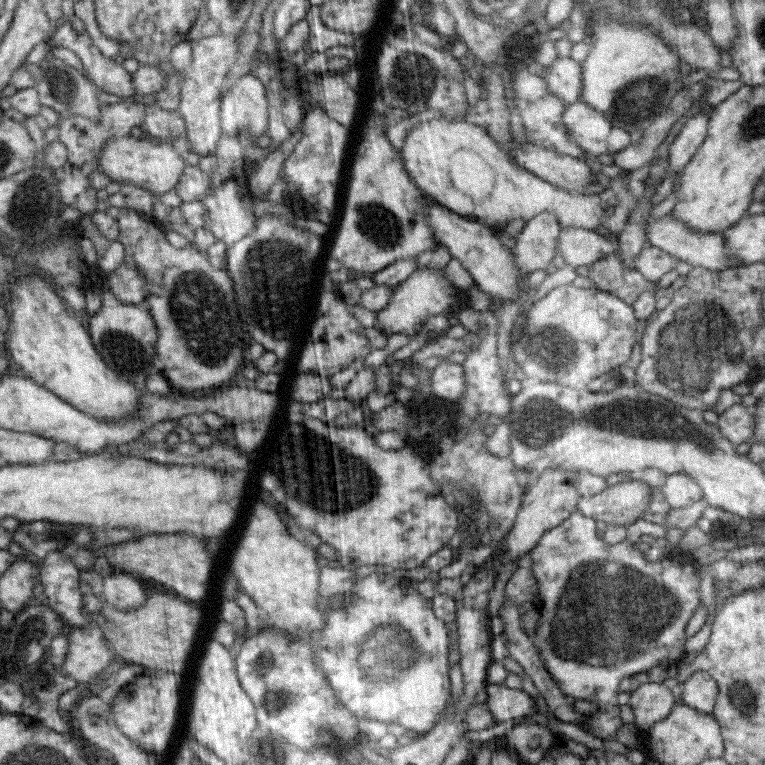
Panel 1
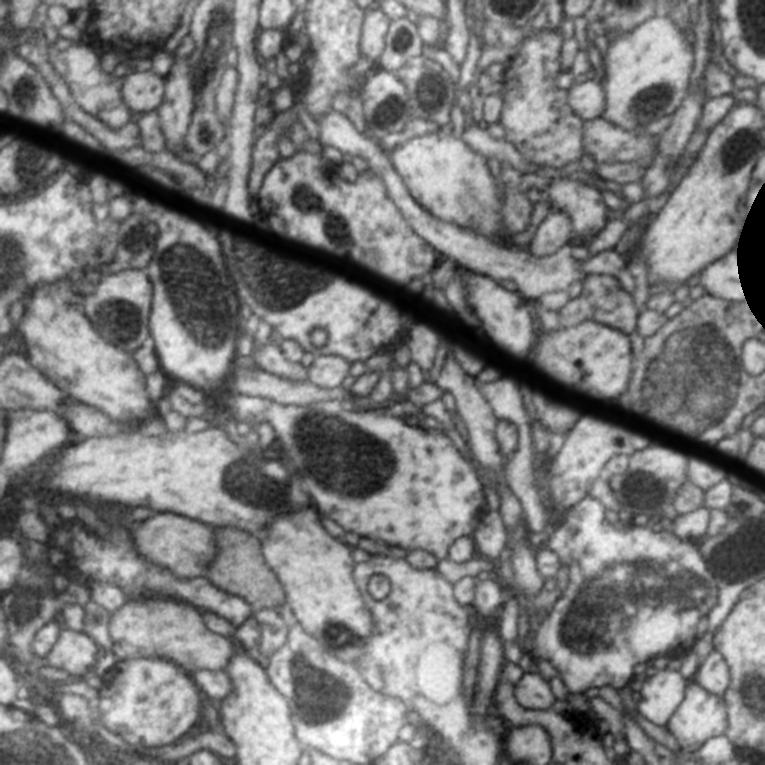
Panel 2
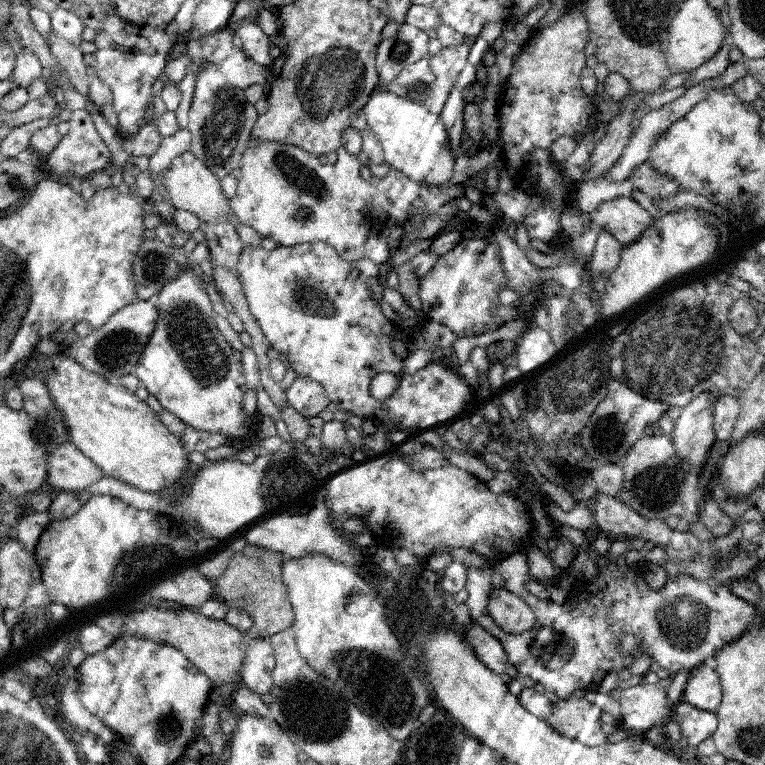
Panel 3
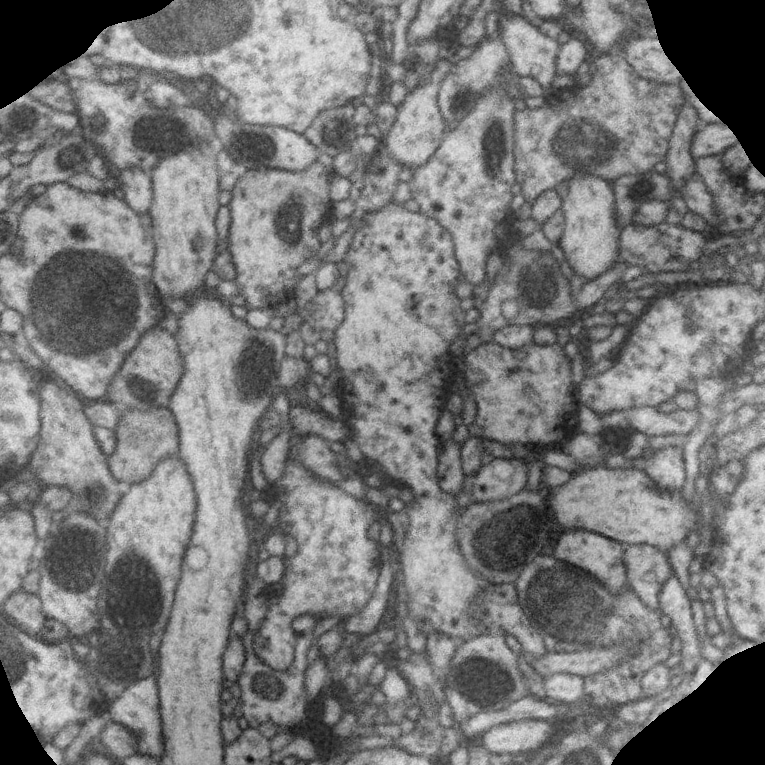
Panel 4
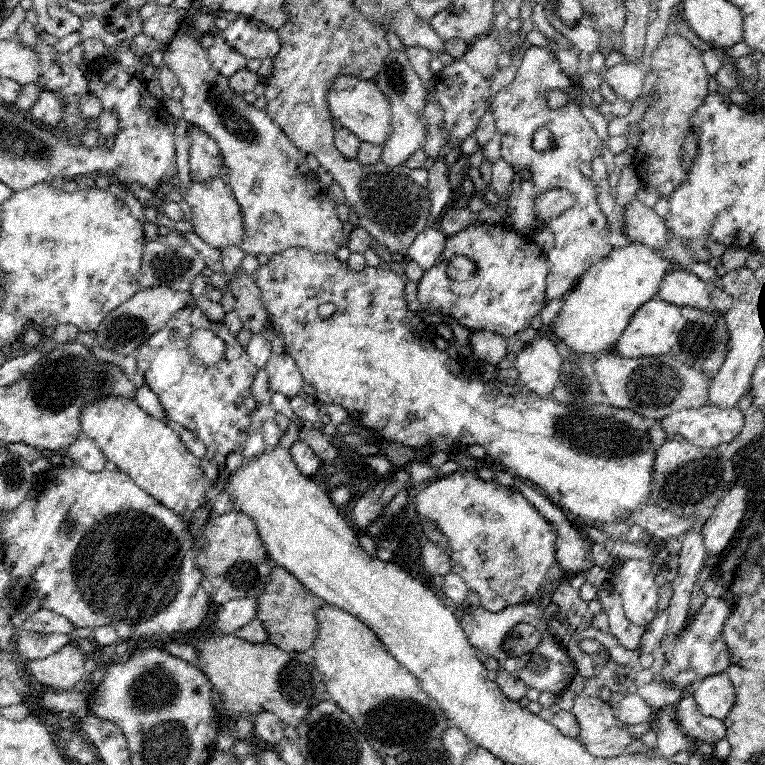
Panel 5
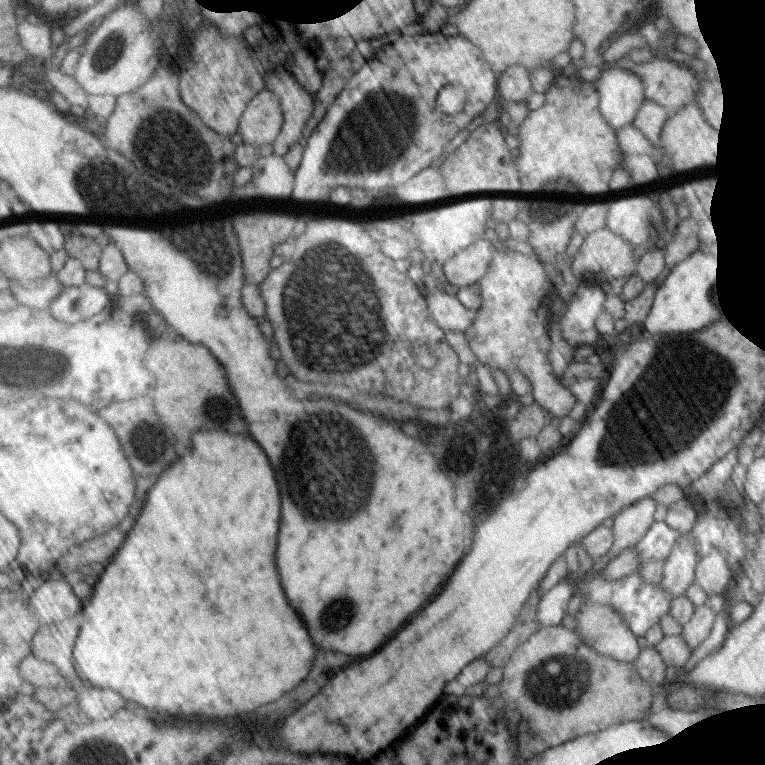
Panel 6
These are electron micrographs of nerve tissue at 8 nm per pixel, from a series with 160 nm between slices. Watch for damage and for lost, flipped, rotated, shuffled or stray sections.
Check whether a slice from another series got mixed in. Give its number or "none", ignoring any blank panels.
6

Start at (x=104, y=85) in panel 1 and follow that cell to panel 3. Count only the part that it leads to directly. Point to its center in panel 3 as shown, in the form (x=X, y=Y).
(x=131, y=77)

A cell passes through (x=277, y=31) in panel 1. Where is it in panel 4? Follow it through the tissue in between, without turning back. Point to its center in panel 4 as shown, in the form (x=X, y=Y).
(x=658, y=60)

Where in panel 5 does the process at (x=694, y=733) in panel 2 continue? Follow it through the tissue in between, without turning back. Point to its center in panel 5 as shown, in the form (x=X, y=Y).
(x=701, y=729)

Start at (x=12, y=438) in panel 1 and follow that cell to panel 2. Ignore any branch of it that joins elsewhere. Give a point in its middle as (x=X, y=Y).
(x=31, y=436)

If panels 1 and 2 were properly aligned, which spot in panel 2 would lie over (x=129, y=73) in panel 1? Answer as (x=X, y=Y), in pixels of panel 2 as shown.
(x=112, y=93)

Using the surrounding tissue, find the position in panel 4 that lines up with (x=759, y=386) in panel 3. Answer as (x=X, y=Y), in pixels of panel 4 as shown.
(x=609, y=698)

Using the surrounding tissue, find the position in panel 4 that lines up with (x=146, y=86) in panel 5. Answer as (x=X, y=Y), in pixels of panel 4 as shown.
(x=465, y=12)

